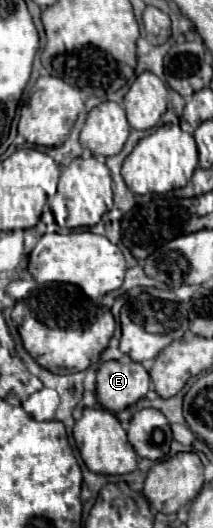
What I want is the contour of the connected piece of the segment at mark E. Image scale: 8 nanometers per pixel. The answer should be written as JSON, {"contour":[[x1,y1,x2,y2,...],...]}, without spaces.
{"contour":[[128,355,120,360,106,361,98,367,96,399,112,413,134,405,148,393,148,389,148,371,140,363,134,363]]}

